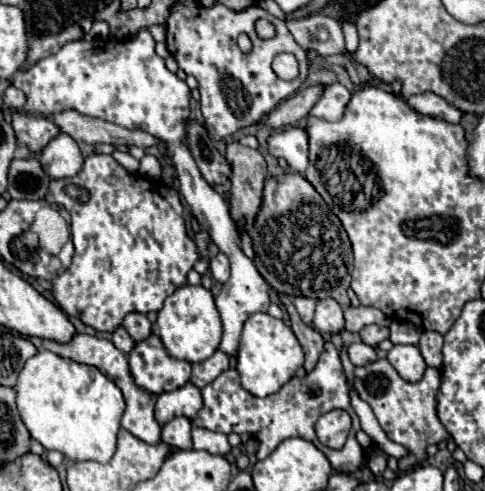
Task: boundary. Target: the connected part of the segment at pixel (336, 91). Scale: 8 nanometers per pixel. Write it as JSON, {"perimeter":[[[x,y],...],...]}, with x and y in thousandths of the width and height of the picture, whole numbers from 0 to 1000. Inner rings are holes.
{"perimeter":[[[701,169],[668,173],[668,189],[656,202],[656,210],[643,218],[639,234],[664,238],[664,242],[676,242],[676,246],[693,246],[709,230],[709,218],[713,218],[722,198],[726,198],[726,189]]]}

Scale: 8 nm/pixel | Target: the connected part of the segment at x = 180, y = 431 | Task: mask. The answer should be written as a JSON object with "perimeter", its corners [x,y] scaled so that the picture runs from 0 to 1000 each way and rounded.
{"perimeter":[[[363,849],[334,866],[334,898],[351,910],[367,914],[396,914],[396,894],[392,894],[392,874],[396,862],[384,849]]]}

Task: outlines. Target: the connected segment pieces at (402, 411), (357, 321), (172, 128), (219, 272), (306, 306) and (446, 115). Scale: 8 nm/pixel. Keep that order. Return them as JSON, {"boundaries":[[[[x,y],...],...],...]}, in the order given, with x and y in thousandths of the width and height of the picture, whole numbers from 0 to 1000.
{"boundaries":[[[[779,731],[775,739],[734,747],[726,784],[738,809],[767,829],[792,882],[812,902],[825,902],[841,914],[841,955],[854,955],[878,939],[882,906],[924,894],[924,882],[899,841],[903,792],[907,792],[907,760],[899,752],[878,752],[870,776],[841,780],[816,760],[816,752],[800,739],[800,731]]],[[[718,625],[709,633],[709,650],[713,650],[713,674],[722,678],[738,678],[746,666],[763,658],[800,662],[800,650],[792,646],[792,637],[767,625]]],[[[297,55],[276,75],[252,84],[231,75],[144,84],[120,108],[82,120],[74,132],[45,136],[25,165],[33,181],[54,189],[54,214],[25,234],[37,291],[45,291],[62,312],[87,308],[128,271],[107,234],[161,226],[173,238],[322,275],[338,287],[346,316],[359,328],[388,320],[375,283],[392,238],[392,177],[342,141],[338,120],[322,112],[318,96],[322,84],[305,55]]],[[[449,515],[445,523],[433,527],[433,556],[454,576],[470,572],[470,564],[474,564],[474,536],[470,536],[470,523],[462,515]]],[[[610,601],[602,613],[606,613],[606,621],[610,621],[610,629],[614,629],[619,646],[623,646],[623,654],[627,654],[631,662],[639,662],[639,658],[643,658],[647,629],[652,629],[652,609],[627,605],[627,601]]],[[[895,189],[849,193],[841,202],[841,214],[858,230],[870,230],[870,234],[882,234],[882,238],[899,238],[899,242],[911,242],[911,246],[924,246],[924,251],[944,251],[948,238],[953,238],[948,226],[940,226],[936,218],[924,218],[924,210],[915,210],[915,202],[907,202]]]]}

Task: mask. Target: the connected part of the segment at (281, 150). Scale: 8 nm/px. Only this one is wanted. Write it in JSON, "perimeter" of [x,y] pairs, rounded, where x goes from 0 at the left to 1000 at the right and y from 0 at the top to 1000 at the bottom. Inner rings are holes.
{"perimeter":[[[590,259],[577,267],[565,267],[553,283],[553,308],[565,320],[586,320],[610,352],[627,352],[635,340],[635,275],[627,263]]]}

